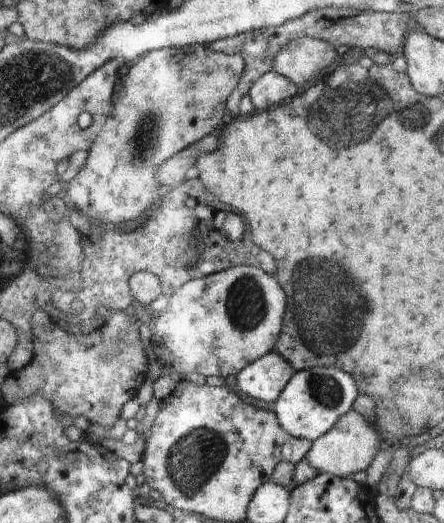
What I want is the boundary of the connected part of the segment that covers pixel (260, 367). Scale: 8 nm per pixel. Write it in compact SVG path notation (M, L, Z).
M273 351L250 363L236 375L236 389L259 401L273 403L294 373L294 367Z

